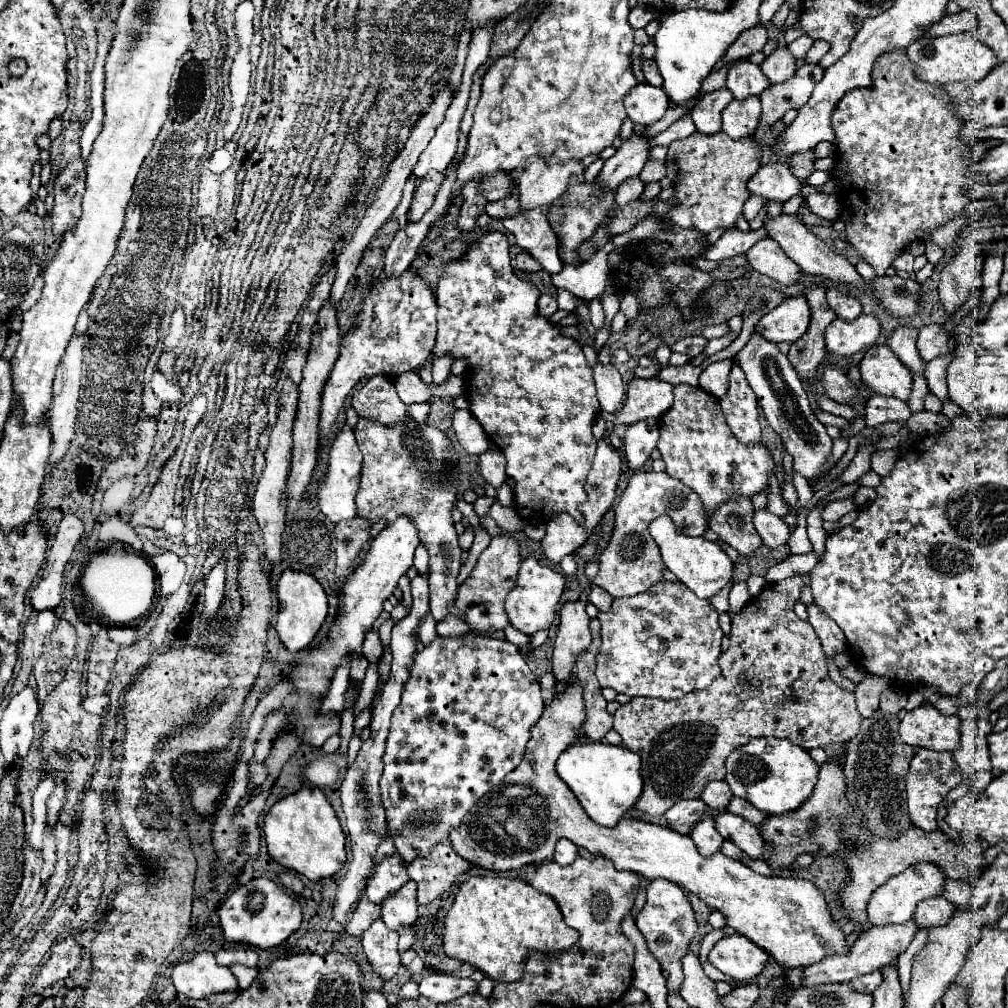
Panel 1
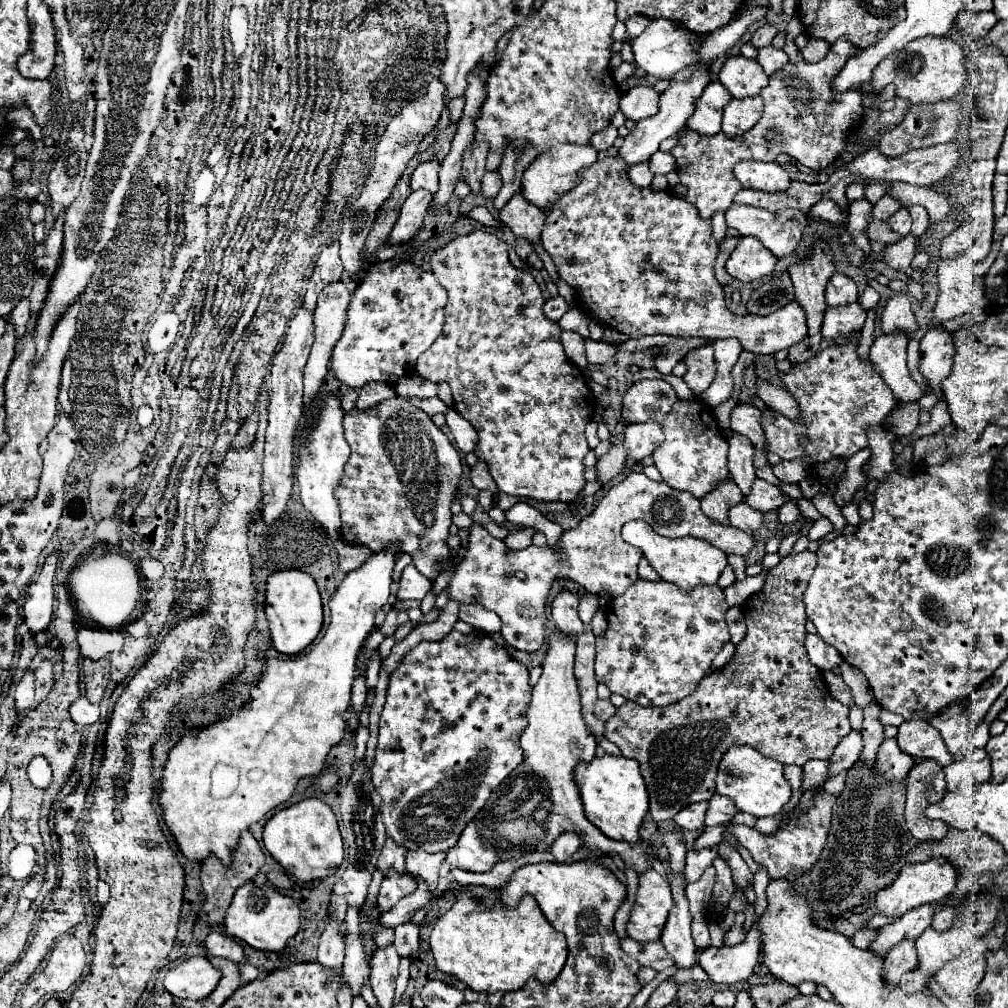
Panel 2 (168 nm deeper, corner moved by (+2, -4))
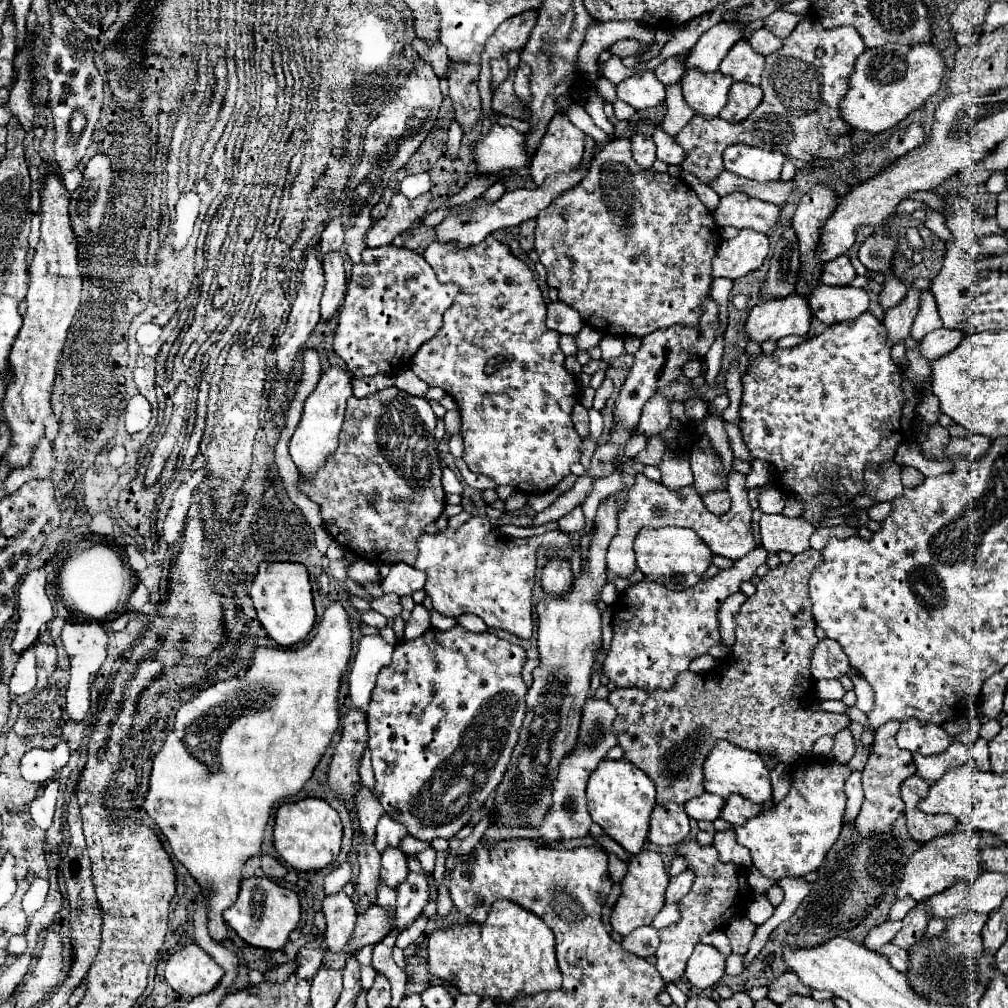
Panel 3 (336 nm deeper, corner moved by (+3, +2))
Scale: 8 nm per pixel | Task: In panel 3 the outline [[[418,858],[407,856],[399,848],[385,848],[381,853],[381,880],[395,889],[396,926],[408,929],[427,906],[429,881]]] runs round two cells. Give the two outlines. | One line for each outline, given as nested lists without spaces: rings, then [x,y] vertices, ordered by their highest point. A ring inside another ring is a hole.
[[[385,848],[381,853],[381,880],[391,889],[408,876],[407,855],[399,848]]]
[[[407,856],[408,876],[395,888],[397,898],[396,926],[408,929],[427,906],[429,881],[418,858]]]

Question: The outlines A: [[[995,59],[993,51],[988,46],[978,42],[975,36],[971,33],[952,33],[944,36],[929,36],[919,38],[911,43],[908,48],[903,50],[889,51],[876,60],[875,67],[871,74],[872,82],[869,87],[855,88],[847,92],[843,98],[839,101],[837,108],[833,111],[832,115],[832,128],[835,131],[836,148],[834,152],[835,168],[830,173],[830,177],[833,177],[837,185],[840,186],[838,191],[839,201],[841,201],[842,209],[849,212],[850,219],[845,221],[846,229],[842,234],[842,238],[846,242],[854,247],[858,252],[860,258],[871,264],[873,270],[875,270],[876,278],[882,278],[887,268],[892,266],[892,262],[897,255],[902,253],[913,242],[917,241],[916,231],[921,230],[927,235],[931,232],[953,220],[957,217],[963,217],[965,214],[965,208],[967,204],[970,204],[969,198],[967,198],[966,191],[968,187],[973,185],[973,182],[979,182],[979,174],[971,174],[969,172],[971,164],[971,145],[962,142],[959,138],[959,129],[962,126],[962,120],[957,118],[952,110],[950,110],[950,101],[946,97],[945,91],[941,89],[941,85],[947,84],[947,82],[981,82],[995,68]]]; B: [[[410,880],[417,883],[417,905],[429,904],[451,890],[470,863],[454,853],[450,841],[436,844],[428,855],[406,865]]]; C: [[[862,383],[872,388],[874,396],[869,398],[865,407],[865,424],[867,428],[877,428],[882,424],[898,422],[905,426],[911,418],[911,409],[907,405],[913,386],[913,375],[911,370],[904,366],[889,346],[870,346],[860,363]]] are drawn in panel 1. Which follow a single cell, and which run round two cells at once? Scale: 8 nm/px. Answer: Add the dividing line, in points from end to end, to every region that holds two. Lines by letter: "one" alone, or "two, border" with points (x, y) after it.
A: two, border (906, 49), (906, 57), (913, 66), (913, 74), (923, 81), (940, 85)
B: one
C: two, border (874, 395), (892, 396), (906, 402)

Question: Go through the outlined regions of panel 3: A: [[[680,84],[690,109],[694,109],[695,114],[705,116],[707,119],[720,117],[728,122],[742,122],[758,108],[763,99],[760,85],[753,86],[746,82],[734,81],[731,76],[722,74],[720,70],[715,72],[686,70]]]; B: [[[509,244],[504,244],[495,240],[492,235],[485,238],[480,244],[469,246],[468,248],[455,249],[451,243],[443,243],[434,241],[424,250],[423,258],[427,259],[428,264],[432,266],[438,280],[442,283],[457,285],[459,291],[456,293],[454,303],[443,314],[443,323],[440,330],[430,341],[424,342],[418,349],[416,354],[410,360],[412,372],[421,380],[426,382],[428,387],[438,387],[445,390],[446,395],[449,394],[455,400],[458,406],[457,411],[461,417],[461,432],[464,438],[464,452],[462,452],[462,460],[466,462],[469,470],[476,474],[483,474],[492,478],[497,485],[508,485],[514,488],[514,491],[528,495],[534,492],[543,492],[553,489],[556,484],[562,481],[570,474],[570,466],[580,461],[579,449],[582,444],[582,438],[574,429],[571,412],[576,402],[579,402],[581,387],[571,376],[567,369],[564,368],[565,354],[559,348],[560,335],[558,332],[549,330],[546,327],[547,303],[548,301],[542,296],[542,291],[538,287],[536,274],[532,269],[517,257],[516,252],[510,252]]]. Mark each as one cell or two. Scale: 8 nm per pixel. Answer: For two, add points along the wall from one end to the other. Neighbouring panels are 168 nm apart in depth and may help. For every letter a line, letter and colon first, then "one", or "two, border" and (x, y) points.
A: two, border (734, 81), (729, 87), (727, 99), (718, 114), (719, 116)
B: one

